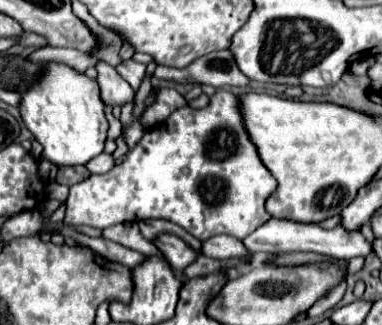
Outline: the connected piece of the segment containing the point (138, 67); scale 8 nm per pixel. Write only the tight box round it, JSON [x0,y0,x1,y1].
[117,60,145,90]

